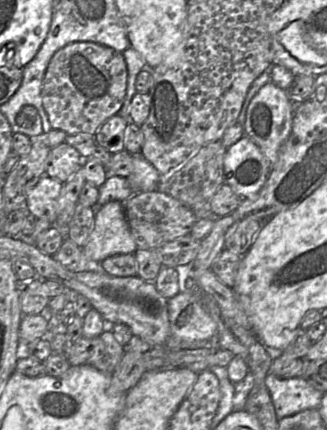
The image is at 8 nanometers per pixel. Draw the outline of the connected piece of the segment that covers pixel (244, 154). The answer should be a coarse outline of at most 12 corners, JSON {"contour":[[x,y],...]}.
{"contour":[[245,135],[227,149],[225,183],[241,198],[264,186],[270,164]]}

